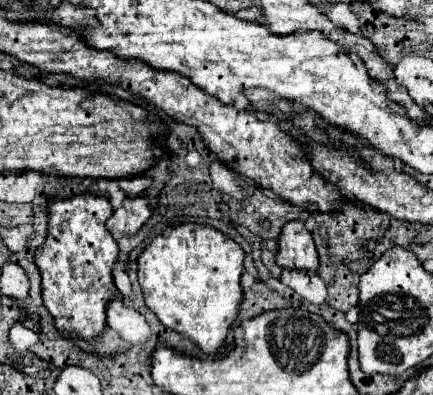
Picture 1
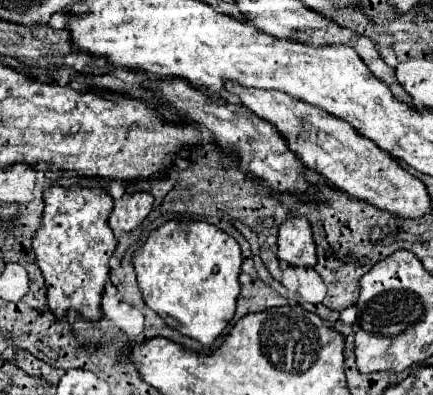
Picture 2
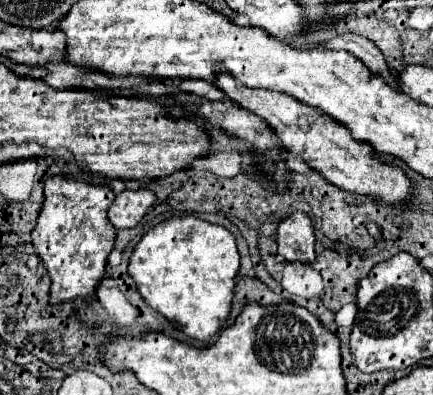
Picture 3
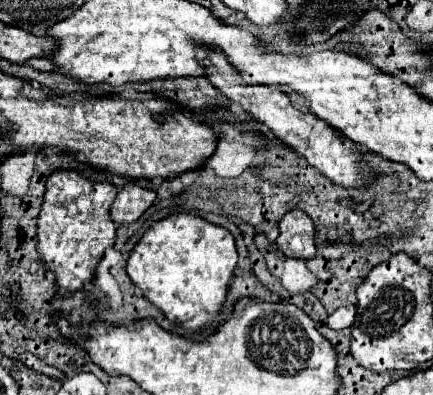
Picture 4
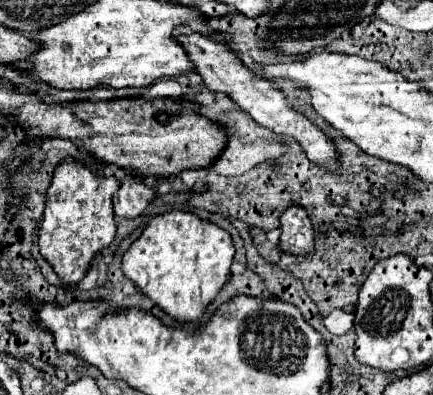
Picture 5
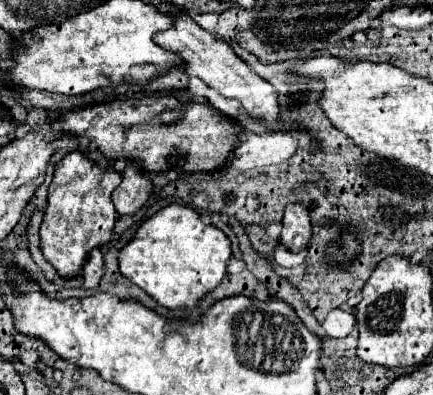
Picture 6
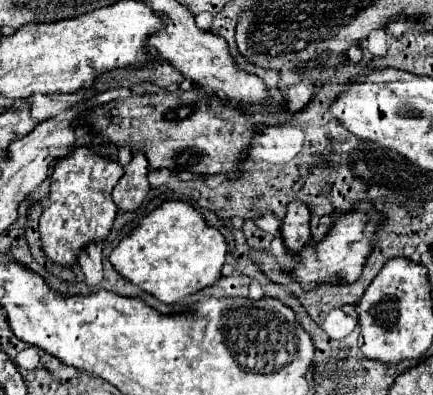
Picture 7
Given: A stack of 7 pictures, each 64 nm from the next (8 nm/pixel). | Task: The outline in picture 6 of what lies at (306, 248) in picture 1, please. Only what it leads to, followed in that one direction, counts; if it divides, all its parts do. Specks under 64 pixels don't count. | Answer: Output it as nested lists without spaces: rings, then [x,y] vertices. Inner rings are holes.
[[[288,204],[282,220],[282,234],[280,242],[290,252],[302,252],[308,248],[312,236],[312,224],[306,206],[302,204]]]

